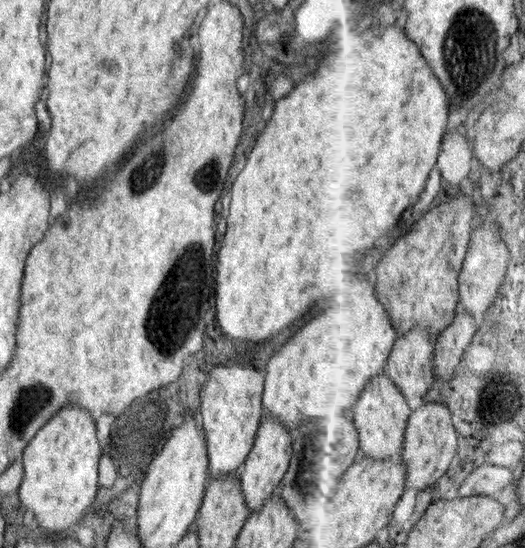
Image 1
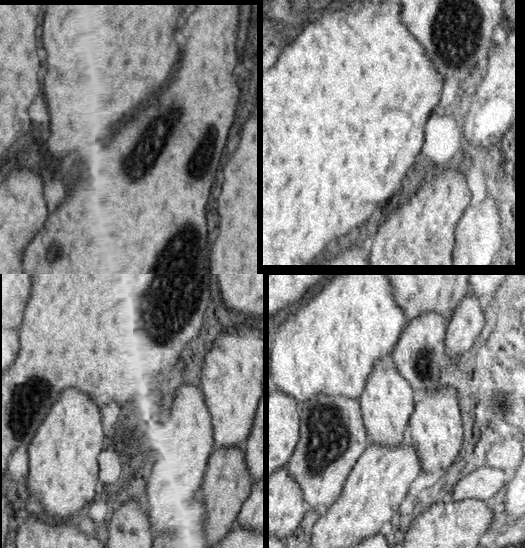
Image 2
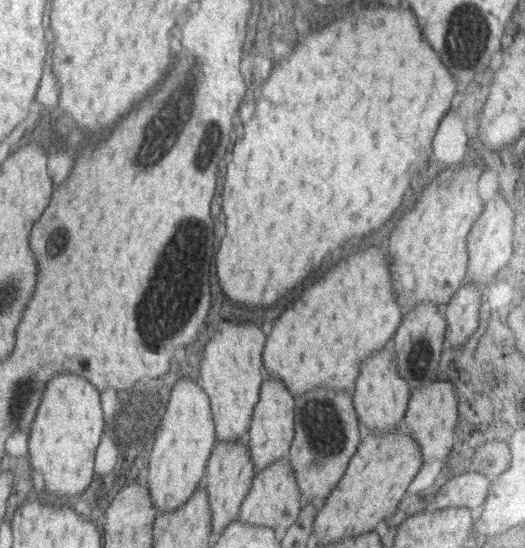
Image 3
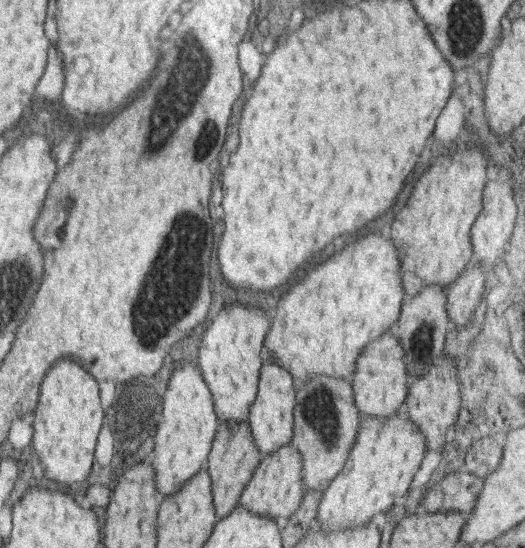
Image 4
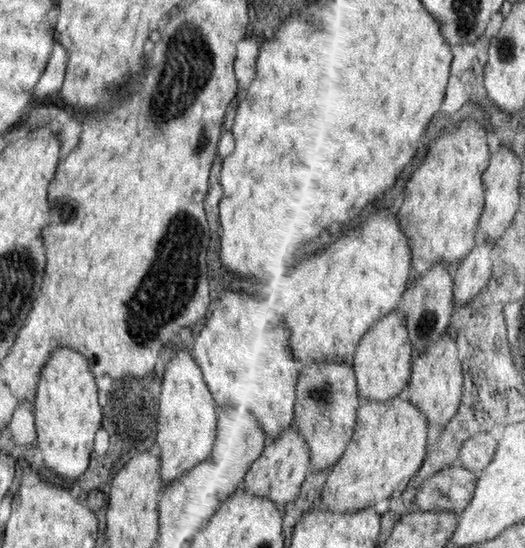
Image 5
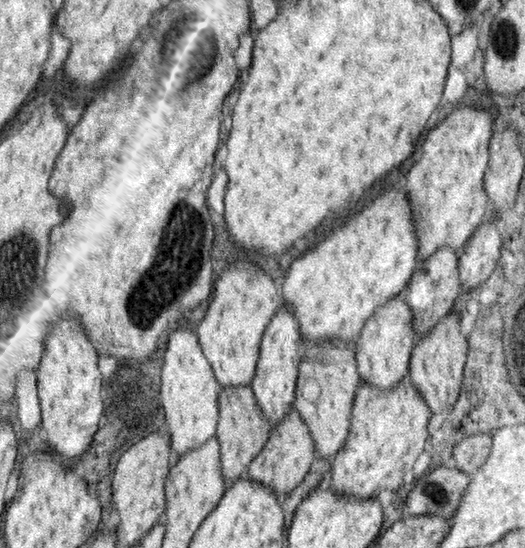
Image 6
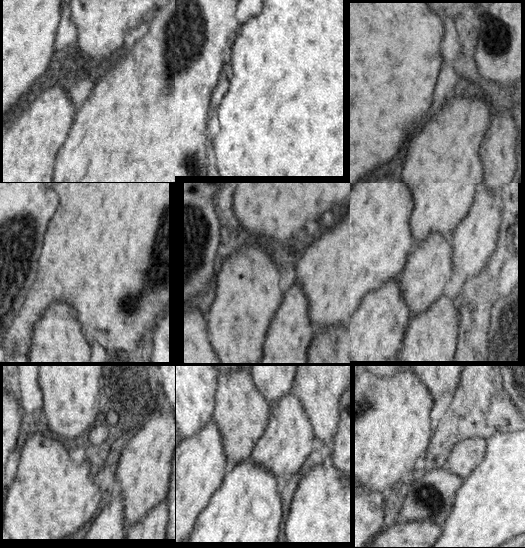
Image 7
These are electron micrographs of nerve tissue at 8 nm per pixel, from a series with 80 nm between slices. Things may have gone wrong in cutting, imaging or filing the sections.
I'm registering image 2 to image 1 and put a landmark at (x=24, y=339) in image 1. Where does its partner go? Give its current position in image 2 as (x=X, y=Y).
(x=27, y=338)

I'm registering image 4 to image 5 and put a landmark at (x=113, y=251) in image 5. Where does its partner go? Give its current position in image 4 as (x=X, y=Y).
(x=114, y=246)

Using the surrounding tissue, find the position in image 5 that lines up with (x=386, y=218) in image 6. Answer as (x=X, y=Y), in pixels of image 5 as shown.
(x=385, y=217)

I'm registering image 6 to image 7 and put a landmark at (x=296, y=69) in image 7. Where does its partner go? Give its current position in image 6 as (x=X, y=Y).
(x=306, y=72)

